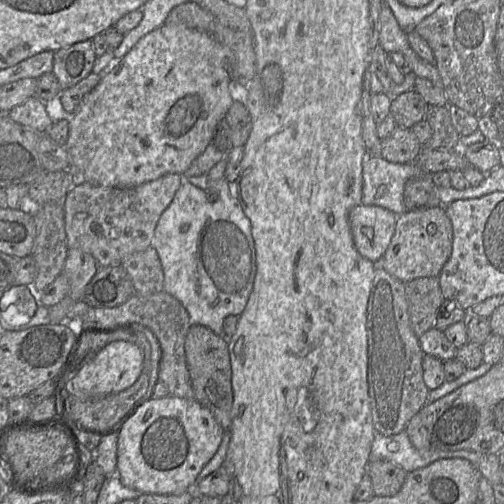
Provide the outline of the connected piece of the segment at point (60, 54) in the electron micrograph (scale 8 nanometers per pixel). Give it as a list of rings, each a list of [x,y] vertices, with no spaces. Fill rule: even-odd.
[[[89,40],[56,51],[52,74],[58,80],[61,90],[74,86],[92,73],[95,60],[96,55]]]

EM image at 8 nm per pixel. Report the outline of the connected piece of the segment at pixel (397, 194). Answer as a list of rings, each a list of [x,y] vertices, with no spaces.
[[[365,155],[362,170],[362,204],[383,207],[397,216],[403,214],[406,211],[404,204],[404,185],[406,181],[424,173],[428,172],[423,171],[416,162],[399,164],[385,160],[381,156]]]

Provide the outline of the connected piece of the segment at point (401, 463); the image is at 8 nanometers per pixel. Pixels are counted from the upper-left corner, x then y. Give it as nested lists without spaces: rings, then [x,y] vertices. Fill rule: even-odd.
[[[405,430],[393,436],[376,433],[369,460],[389,461],[409,473],[444,458],[463,458],[478,467],[484,455],[486,454],[471,450],[447,451],[431,448],[429,451],[419,451],[413,446]]]

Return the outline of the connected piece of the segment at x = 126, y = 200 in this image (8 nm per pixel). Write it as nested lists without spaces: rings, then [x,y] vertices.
[[[167,174],[132,188],[117,188],[76,182],[63,199],[68,249],[81,249],[91,254],[99,267],[118,266],[127,256],[151,246],[157,222],[181,185],[181,175]]]

